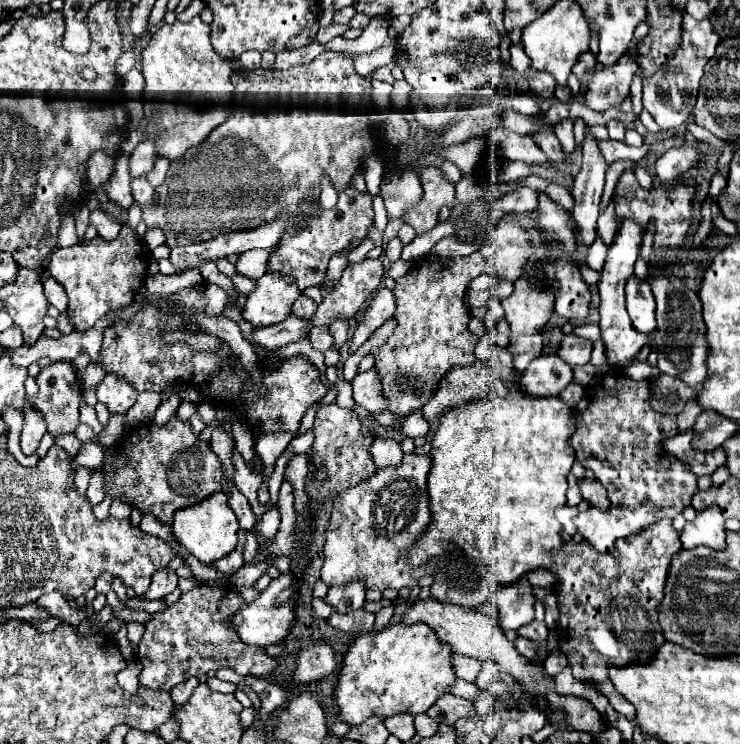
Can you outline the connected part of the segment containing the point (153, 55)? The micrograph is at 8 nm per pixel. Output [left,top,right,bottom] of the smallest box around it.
[142,16,234,98]

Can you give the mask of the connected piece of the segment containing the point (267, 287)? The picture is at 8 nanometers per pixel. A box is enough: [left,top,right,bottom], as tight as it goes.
[242,272,300,326]

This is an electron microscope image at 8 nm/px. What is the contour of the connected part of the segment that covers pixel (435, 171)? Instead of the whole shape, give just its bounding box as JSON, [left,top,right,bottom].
[404,168,456,234]

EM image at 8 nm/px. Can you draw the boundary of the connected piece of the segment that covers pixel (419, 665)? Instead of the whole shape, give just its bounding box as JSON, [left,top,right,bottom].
[334,622,456,726]

